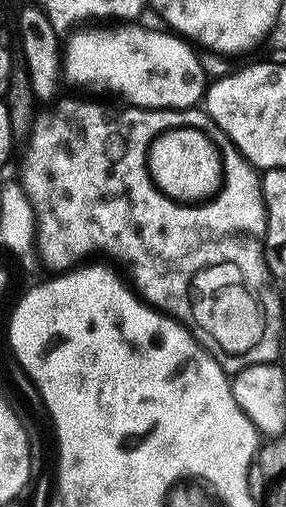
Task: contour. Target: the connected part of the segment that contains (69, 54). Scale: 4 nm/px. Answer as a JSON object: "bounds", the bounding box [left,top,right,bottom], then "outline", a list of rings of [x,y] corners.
{"bounds":[64,24,208,108],"outline":[[[126,24],[123,26],[114,26],[110,30],[90,30],[88,32],[75,33],[76,35],[68,44],[64,46],[64,76],[65,79],[71,80],[74,84],[87,84],[90,88],[99,88],[102,92],[115,92],[118,96],[123,96],[126,99],[127,105],[135,108],[193,108],[203,103],[206,89],[208,87],[208,73],[204,67],[203,59],[197,56],[192,49],[186,44],[174,44],[174,40],[170,36],[161,36],[154,28],[134,28],[133,26]]]}

